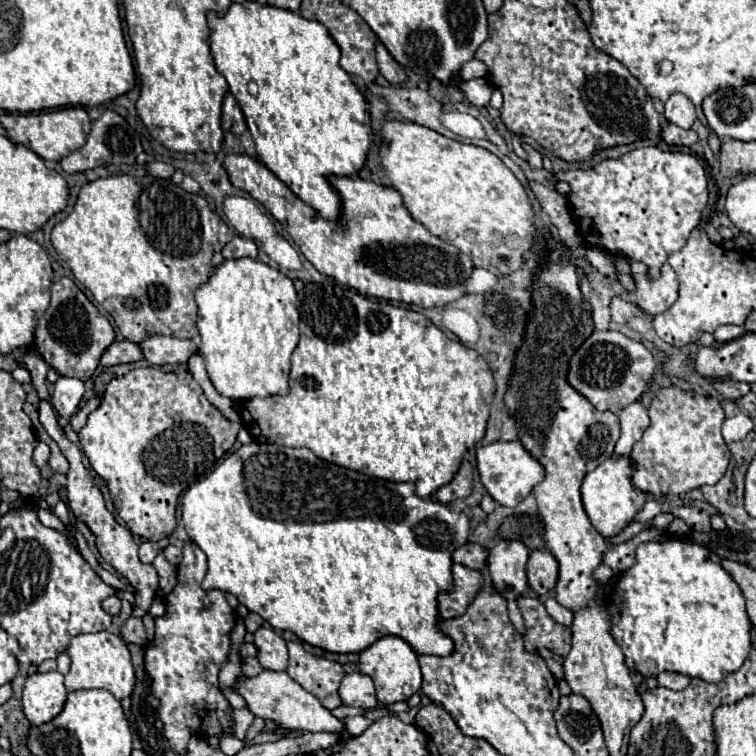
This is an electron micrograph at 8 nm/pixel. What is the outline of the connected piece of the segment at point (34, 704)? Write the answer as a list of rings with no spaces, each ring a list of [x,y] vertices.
[[[59,671],[33,673],[27,677],[23,687],[23,711],[31,725],[51,721],[63,709],[67,689]]]

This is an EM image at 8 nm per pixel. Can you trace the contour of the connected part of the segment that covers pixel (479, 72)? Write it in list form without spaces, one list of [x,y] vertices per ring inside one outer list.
[[[471,59],[471,61],[467,61],[467,63],[459,69],[457,77],[459,77],[461,81],[469,81],[469,79],[477,79],[477,77],[487,77],[487,67],[485,67],[481,61]]]

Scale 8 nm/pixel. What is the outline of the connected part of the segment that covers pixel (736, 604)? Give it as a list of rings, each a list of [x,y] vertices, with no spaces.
[[[669,537],[665,541],[649,541],[649,543],[641,543],[637,547],[637,555],[635,555],[637,563],[627,569],[619,579],[617,583],[613,585],[613,595],[609,597],[609,605],[607,605],[607,611],[609,611],[609,621],[611,621],[611,635],[615,637],[615,641],[619,643],[623,655],[625,655],[625,663],[629,667],[629,671],[633,673],[639,673],[643,675],[645,679],[647,677],[657,677],[659,673],[663,671],[673,671],[673,673],[681,673],[681,675],[687,675],[687,677],[699,677],[707,683],[719,683],[727,673],[735,673],[743,661],[747,659],[749,655],[749,649],[751,649],[751,639],[749,639],[749,631],[751,631],[751,621],[747,617],[747,611],[745,611],[745,601],[743,601],[743,595],[737,587],[737,583],[731,579],[731,575],[727,575],[727,571],[723,571],[721,563],[719,561],[713,561],[713,553],[709,547],[703,547],[703,545],[697,545],[693,541],[687,541],[685,537]]]

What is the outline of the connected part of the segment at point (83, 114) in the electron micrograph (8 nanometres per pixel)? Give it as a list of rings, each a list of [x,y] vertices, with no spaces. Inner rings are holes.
[[[67,107],[67,109],[55,109],[55,111],[41,111],[41,113],[5,113],[1,115],[1,125],[5,127],[9,139],[13,143],[21,143],[35,151],[45,161],[61,161],[71,151],[83,147],[87,141],[87,135],[91,131],[91,119],[83,107]]]

